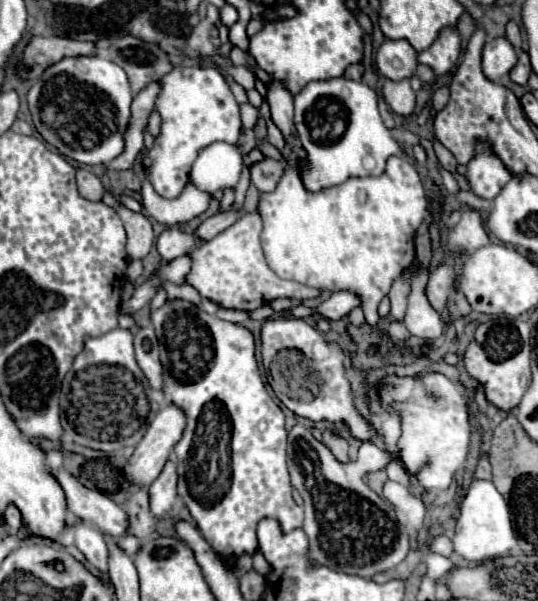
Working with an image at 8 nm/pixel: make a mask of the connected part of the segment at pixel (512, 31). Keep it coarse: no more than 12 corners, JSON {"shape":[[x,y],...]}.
{"shape":[[514,20],[506,24],[506,38],[520,50],[520,26]]}

